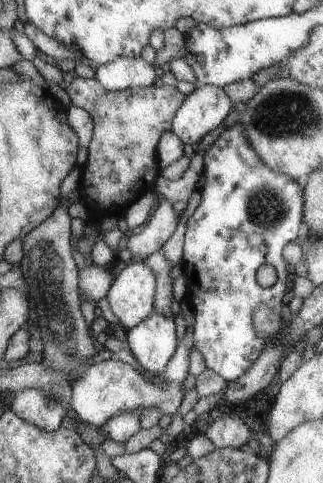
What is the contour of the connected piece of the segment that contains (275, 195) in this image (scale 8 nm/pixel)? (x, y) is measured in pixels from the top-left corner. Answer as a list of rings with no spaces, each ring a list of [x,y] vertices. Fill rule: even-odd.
[[[239,120],[226,128],[206,149],[201,175],[205,182],[200,188],[199,205],[186,223],[181,266],[186,275],[186,299],[195,318],[194,346],[203,355],[207,369],[230,381],[239,378],[257,360],[266,343],[253,326],[254,310],[280,312],[283,306],[283,298],[289,290],[287,274],[291,269],[283,259],[283,247],[301,236],[304,226],[304,187],[293,177],[264,165],[261,157],[252,149]],[[263,264],[271,264],[278,274],[275,284],[268,288],[262,288],[255,279],[257,269]]]

